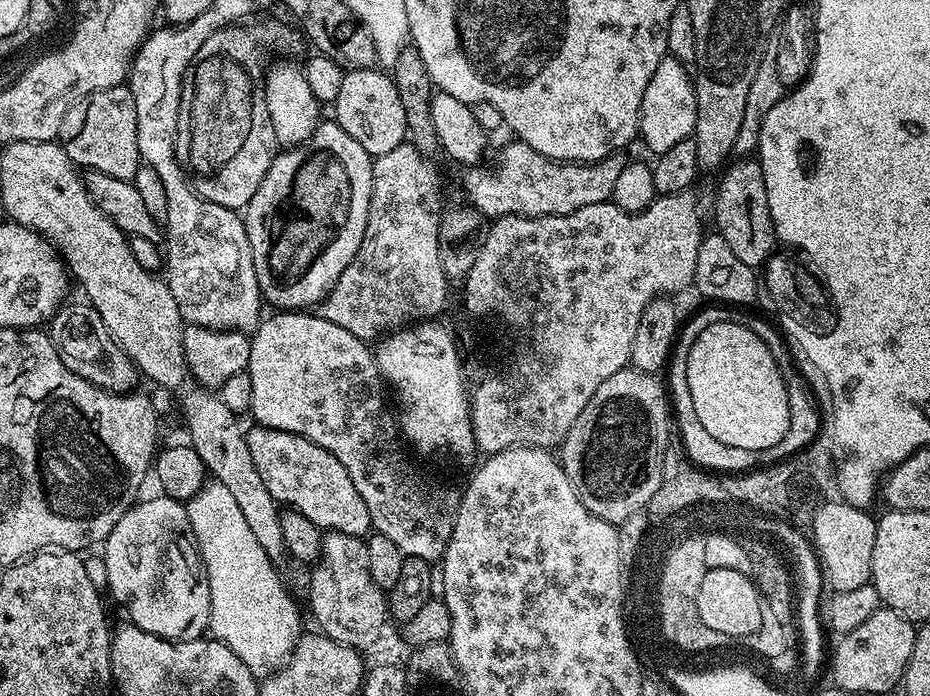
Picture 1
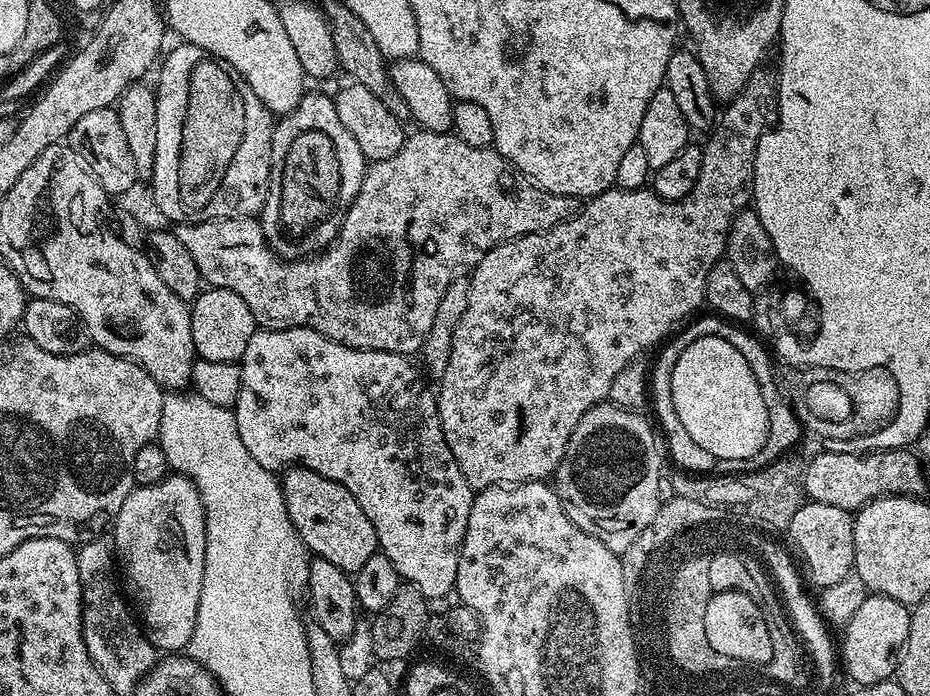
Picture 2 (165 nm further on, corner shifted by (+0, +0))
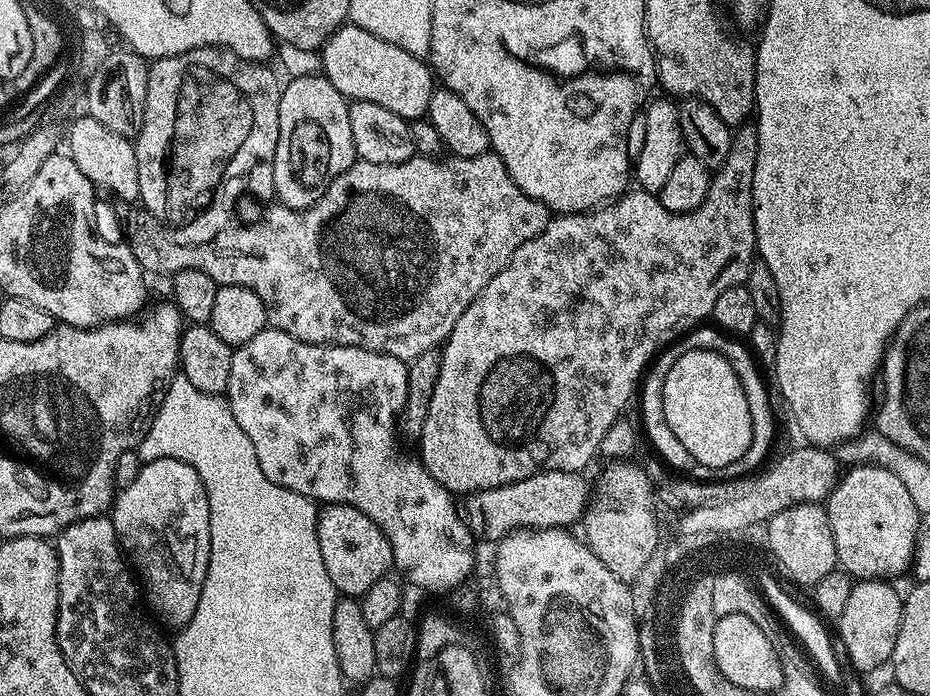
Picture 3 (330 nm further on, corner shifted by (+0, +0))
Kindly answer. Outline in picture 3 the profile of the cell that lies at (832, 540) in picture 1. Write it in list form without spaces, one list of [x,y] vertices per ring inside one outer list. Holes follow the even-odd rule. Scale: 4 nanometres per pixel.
[[[795,504],[770,518],[766,523],[767,551],[784,567],[784,572],[796,584],[811,586],[822,582],[826,574],[837,571],[834,530],[830,530],[827,507],[819,504]]]

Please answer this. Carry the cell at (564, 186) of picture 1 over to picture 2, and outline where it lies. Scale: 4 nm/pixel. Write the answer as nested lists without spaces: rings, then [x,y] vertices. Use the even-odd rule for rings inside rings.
[[[416,130],[413,136],[412,133],[405,135],[402,150],[398,150],[398,154],[367,165],[364,181],[354,198],[354,202],[348,208],[348,213],[344,215],[340,233],[315,258],[296,258],[291,262],[285,262],[266,242],[260,221],[255,215],[226,218],[225,220],[219,218],[201,220],[199,224],[180,222],[175,225],[174,231],[178,242],[182,242],[182,246],[186,246],[186,250],[190,250],[190,258],[194,258],[194,262],[198,266],[201,281],[213,288],[234,290],[234,294],[238,294],[238,298],[242,298],[242,302],[246,302],[246,306],[250,306],[250,314],[254,314],[256,323],[261,329],[309,328],[342,346],[393,352],[411,357],[413,354],[419,353],[426,334],[430,334],[430,326],[434,326],[434,313],[438,311],[438,302],[442,302],[442,294],[446,290],[446,286],[450,286],[450,282],[455,280],[458,274],[475,268],[484,254],[494,246],[507,240],[517,240],[519,236],[526,234],[550,230],[554,226],[572,219],[577,211],[577,197],[550,194],[544,188],[539,188],[534,181],[523,176],[505,156],[496,151],[495,147],[475,148],[474,146],[466,146],[466,142],[462,142],[456,135],[448,132]]]

